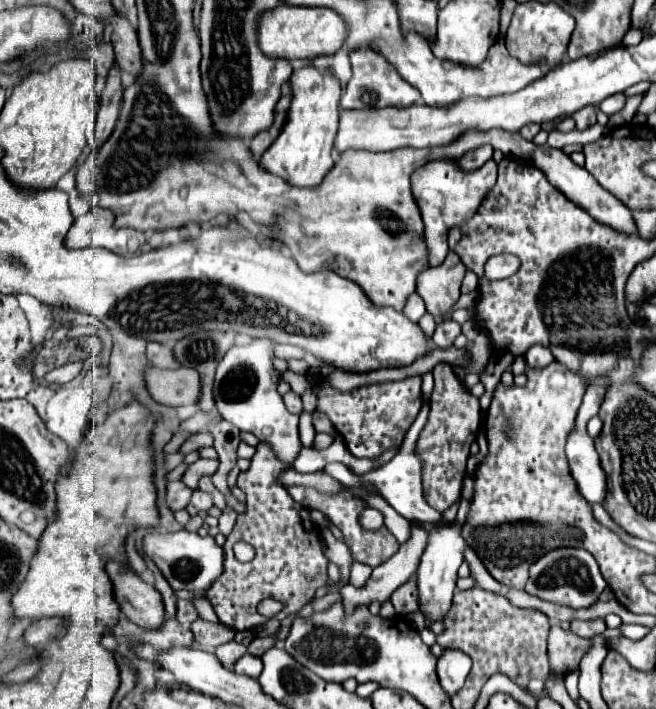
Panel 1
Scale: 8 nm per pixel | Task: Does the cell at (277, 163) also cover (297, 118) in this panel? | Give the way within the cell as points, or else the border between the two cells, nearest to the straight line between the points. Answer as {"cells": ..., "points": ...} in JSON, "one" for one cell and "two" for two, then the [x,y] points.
{"cells":"one","points":[[286,156]]}

